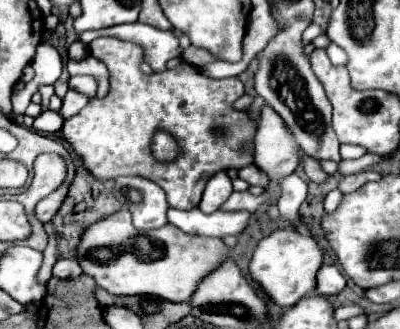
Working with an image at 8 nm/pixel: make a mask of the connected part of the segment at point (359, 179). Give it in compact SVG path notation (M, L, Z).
M363 170L363 172L357 172L357 174L343 176L337 188L339 188L343 194L347 194L347 192L355 192L355 190L361 188L365 182L371 182L371 180L379 180L379 174L373 172L373 170Z

